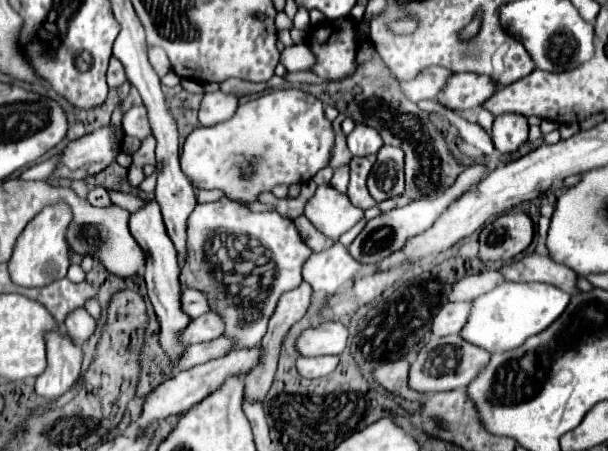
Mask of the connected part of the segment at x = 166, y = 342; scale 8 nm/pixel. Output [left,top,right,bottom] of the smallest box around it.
[130,200,190,360]

